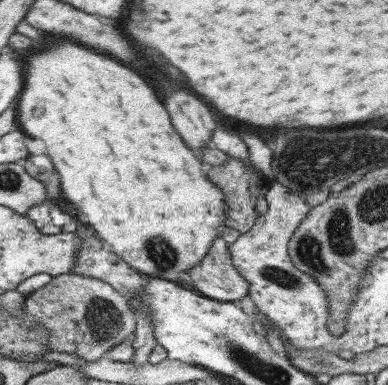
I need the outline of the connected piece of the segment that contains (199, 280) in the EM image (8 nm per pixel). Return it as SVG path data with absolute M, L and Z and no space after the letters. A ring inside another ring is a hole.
M217 236L199 265L187 272L187 281L196 292L209 299L232 302L248 293L249 283L233 267L227 246Z

